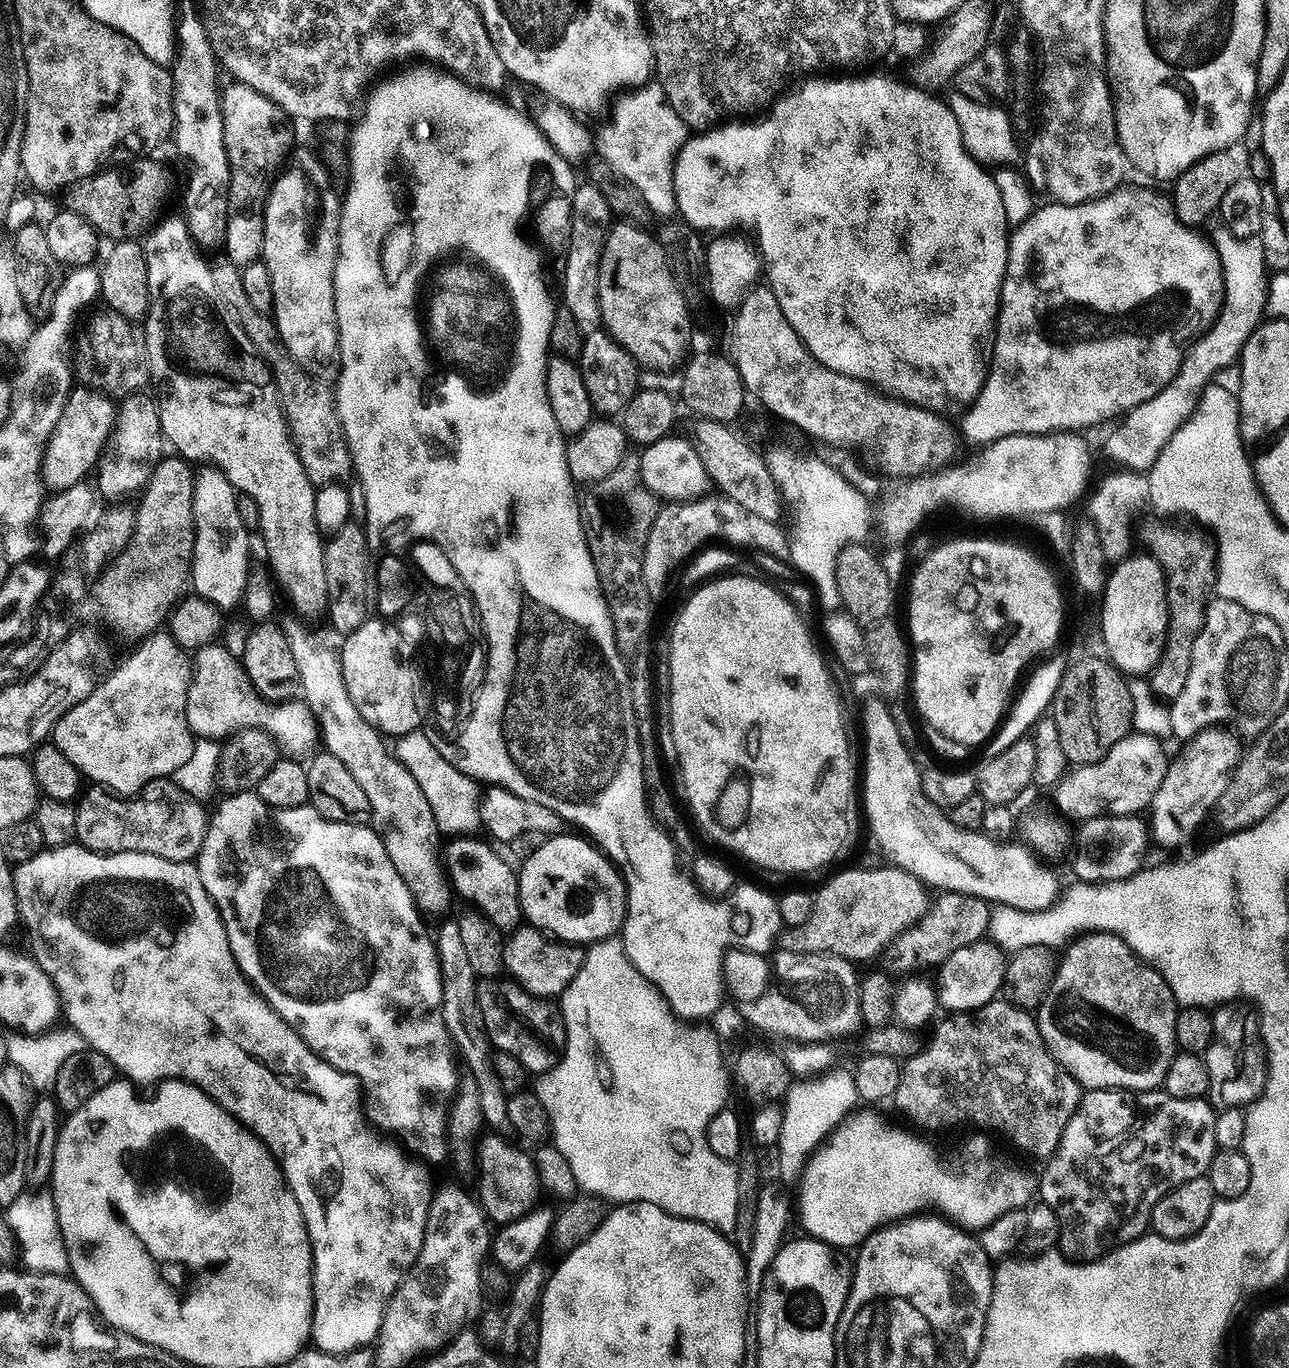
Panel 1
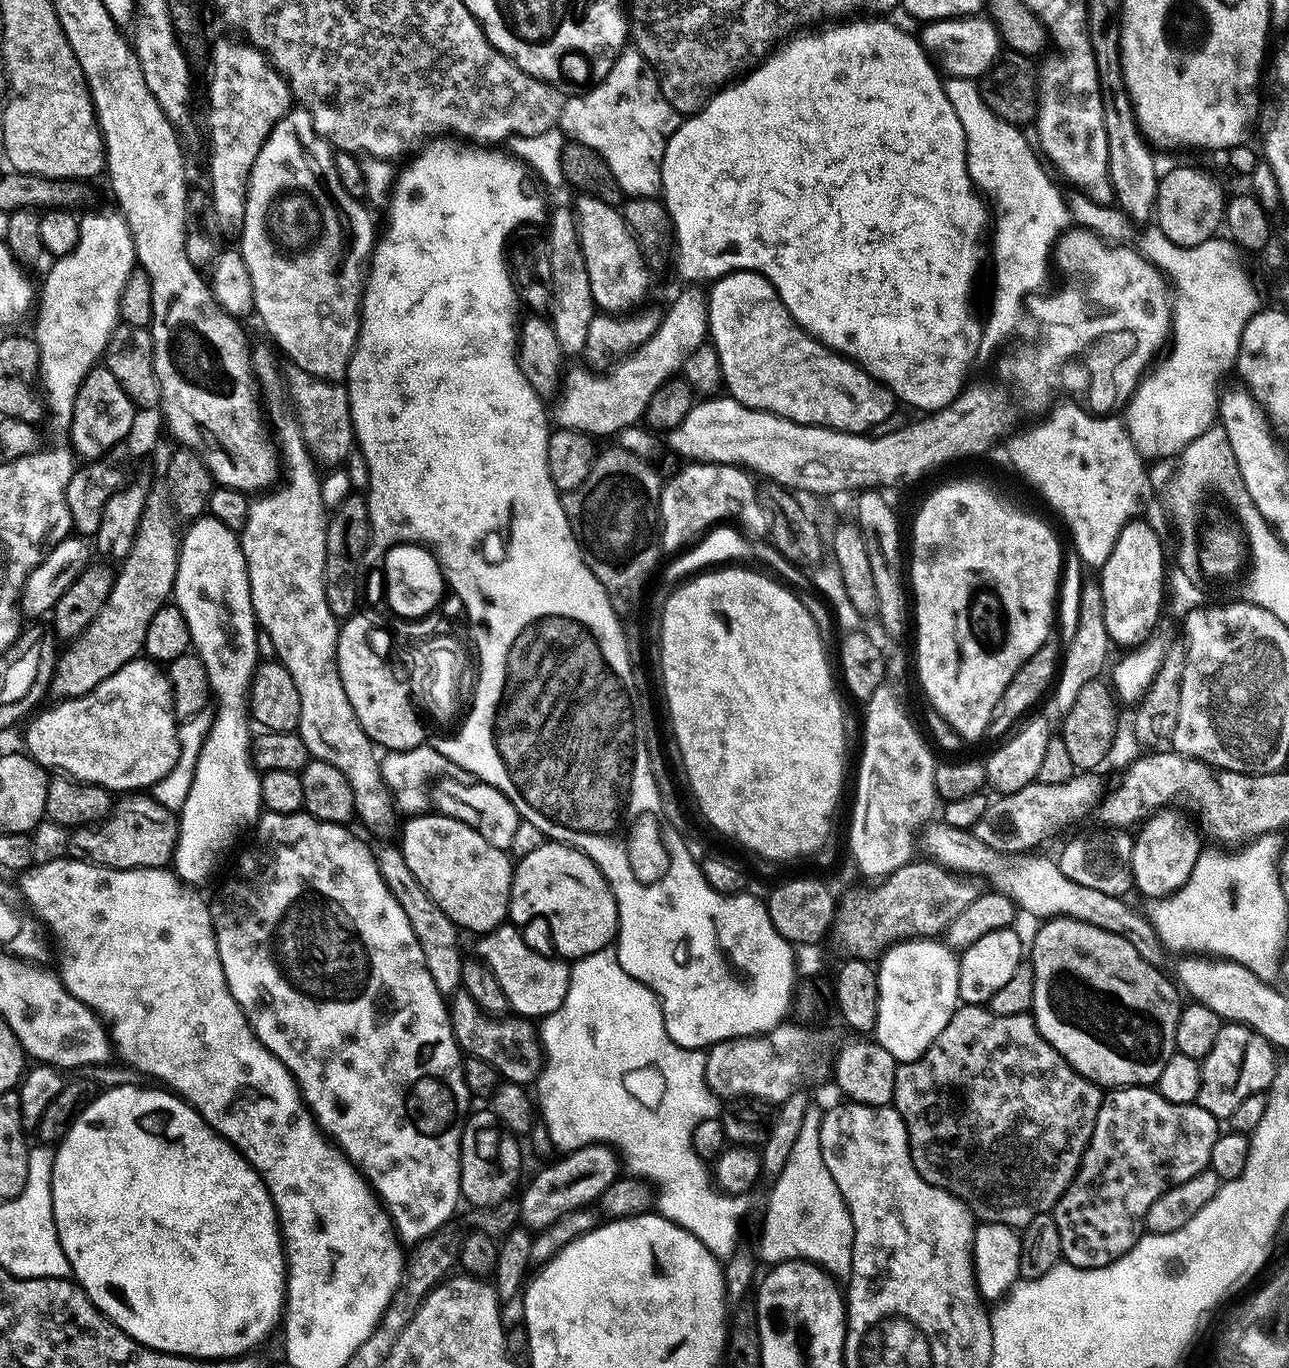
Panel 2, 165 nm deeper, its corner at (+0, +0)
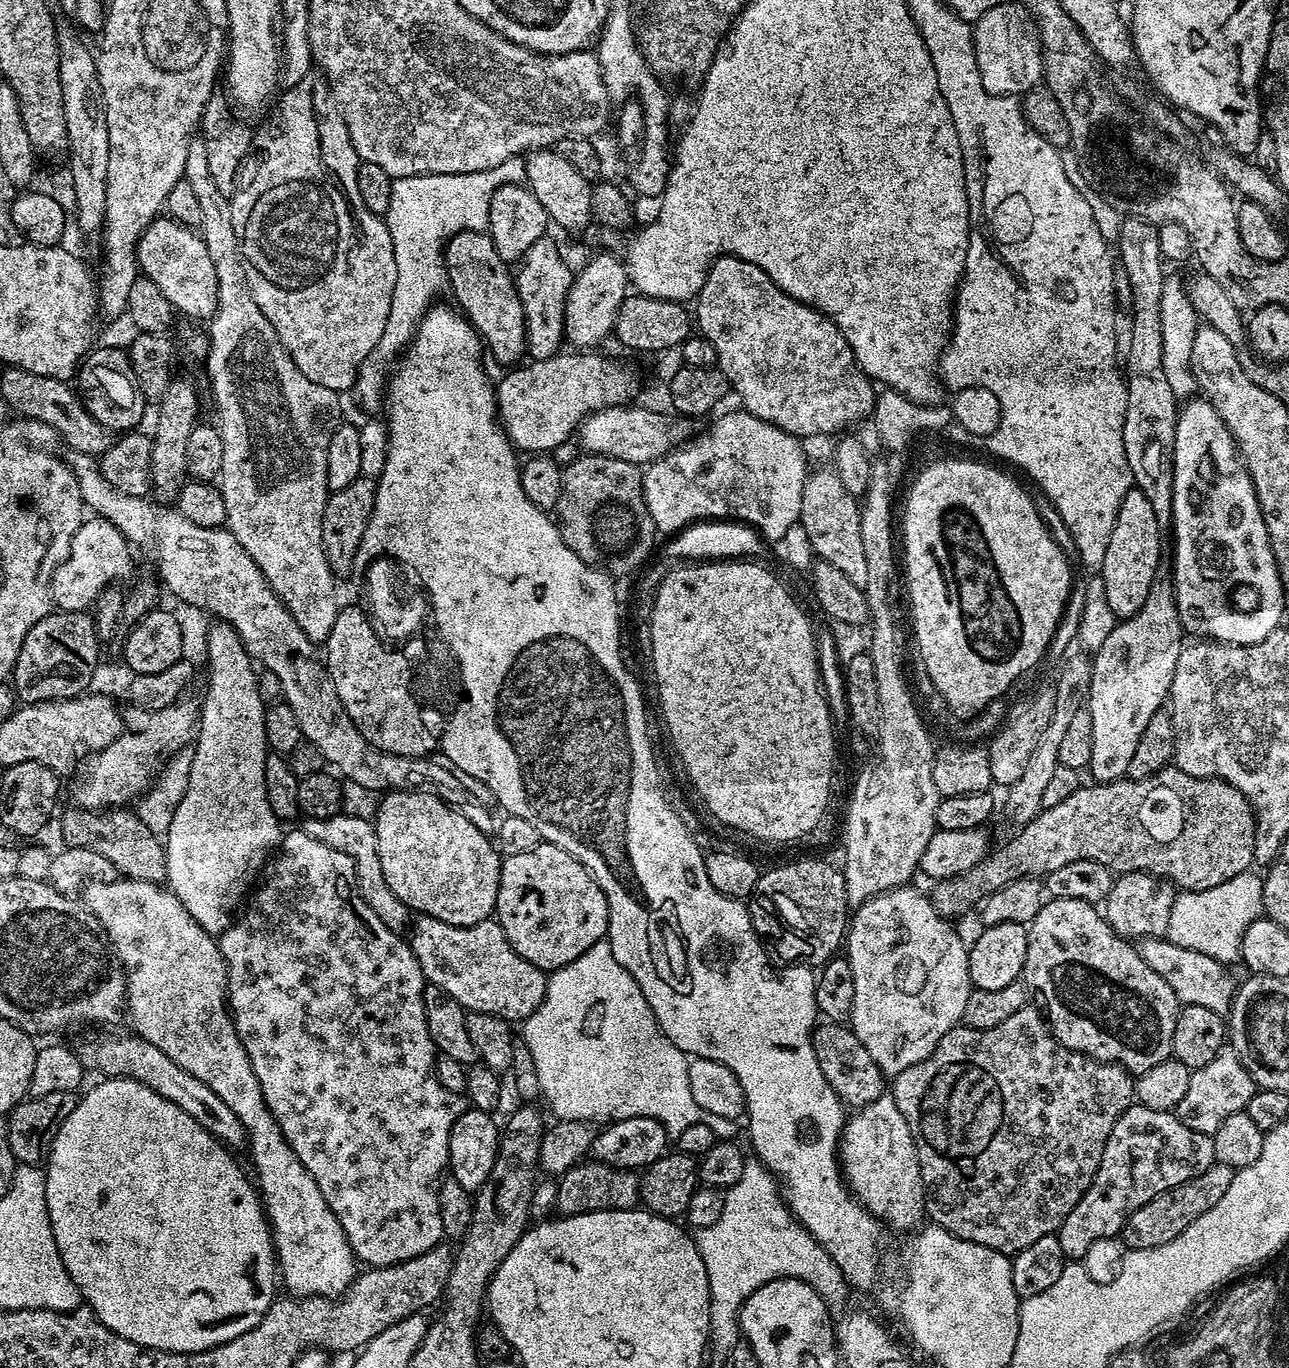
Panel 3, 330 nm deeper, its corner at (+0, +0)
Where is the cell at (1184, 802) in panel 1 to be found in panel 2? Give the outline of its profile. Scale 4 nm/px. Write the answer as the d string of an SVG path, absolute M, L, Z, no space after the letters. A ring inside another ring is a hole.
M1156 819L1146 820L1139 829L1141 832L1135 833L1132 841L1132 882L1137 893L1140 891L1144 896L1163 898L1177 892L1190 878L1194 862L1198 862L1202 855L1202 836L1184 820Z

